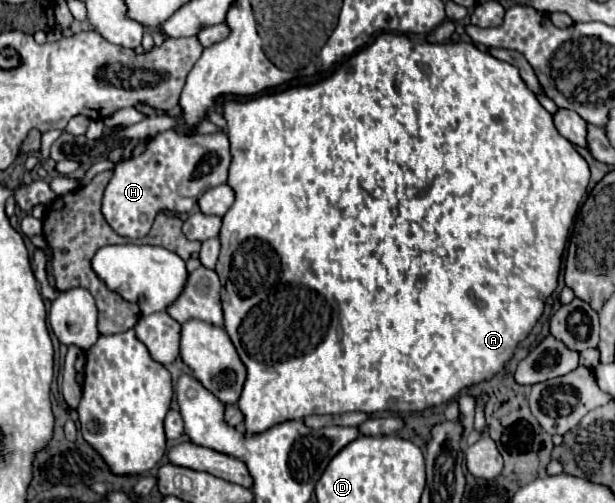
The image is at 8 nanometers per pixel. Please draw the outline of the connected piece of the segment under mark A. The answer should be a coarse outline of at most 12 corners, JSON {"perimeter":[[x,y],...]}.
{"perimeter":[[380,33],[224,101],[246,435],[424,411],[542,315],[590,169]]}

